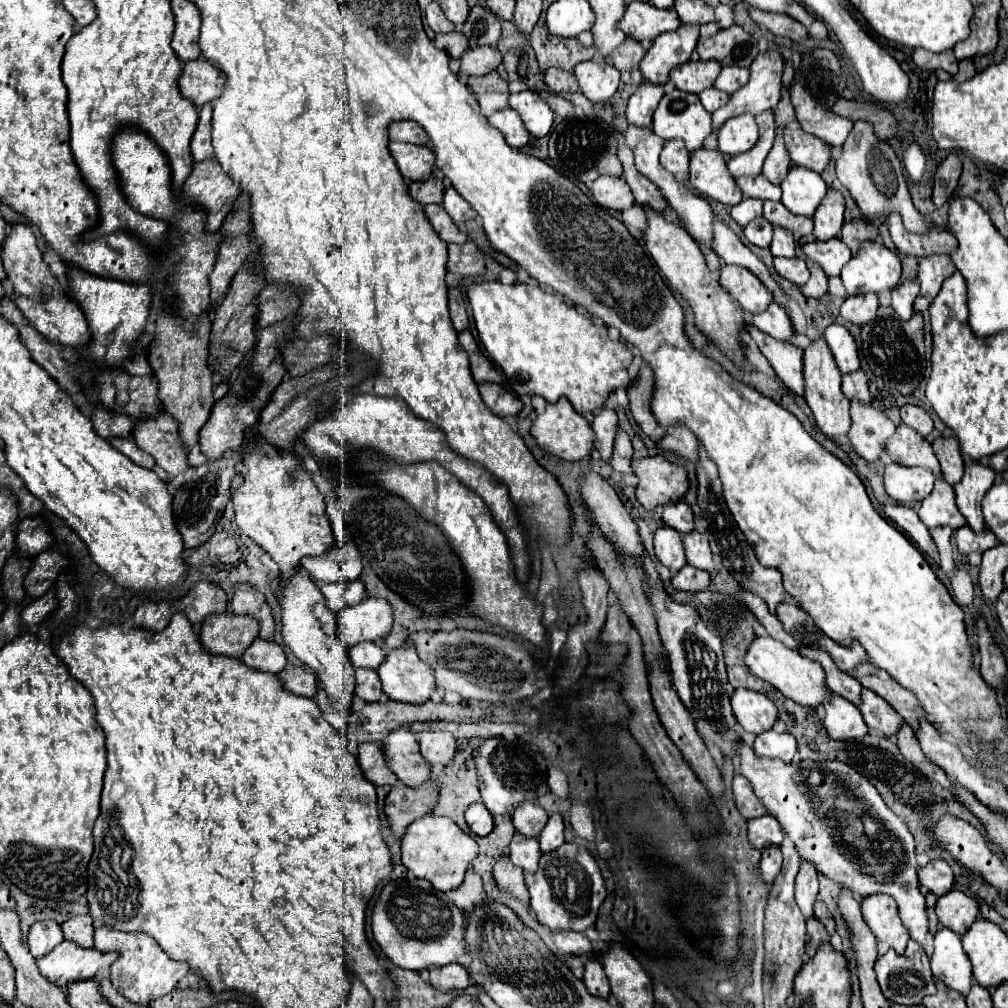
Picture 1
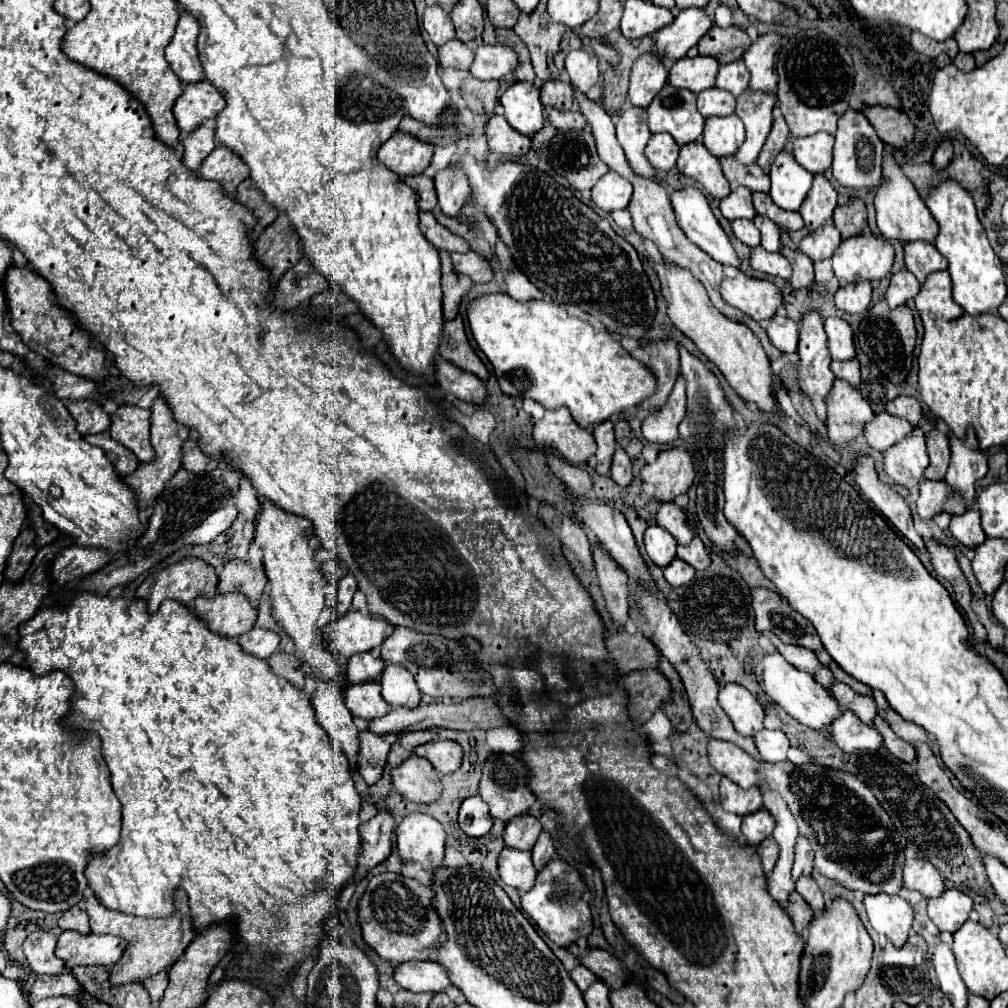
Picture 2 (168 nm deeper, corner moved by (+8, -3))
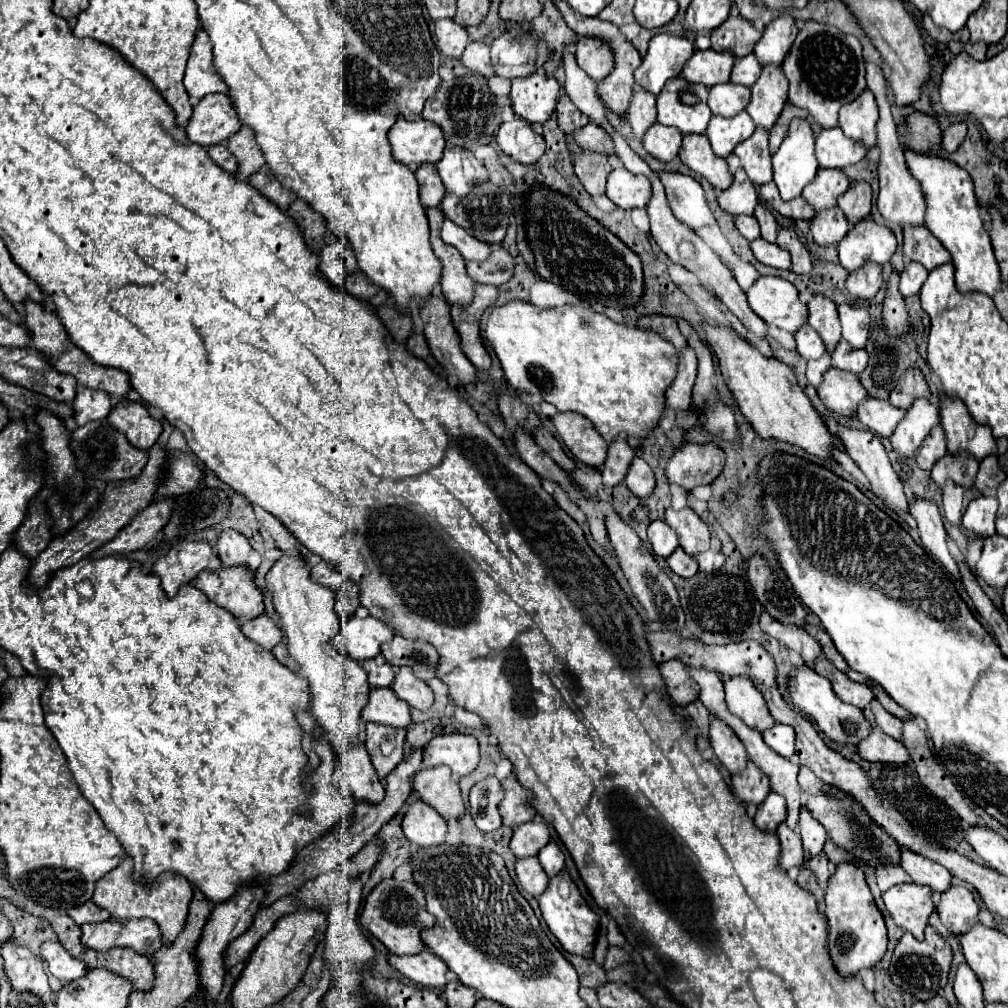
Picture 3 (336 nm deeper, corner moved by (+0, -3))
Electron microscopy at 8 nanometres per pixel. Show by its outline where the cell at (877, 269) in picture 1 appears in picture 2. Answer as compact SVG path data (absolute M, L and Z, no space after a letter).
M852 236L840 242L832 256L832 268L840 284L856 280L882 280L890 274L894 262L894 248L880 236Z

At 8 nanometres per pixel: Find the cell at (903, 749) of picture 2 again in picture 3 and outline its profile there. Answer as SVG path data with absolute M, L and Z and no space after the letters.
M872 700L870 710L872 710L874 718L876 718L876 724L878 724L888 736L892 736L892 738L896 738L896 740L902 740L902 722L900 722L898 718L894 718L892 714L888 714L888 712L880 706L878 700Z

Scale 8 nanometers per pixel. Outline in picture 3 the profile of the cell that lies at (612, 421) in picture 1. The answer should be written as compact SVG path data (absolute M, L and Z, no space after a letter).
M618 436L614 442L608 446L608 458L602 470L602 478L606 486L616 486L624 480L630 460L634 458L634 450L628 446L626 436Z

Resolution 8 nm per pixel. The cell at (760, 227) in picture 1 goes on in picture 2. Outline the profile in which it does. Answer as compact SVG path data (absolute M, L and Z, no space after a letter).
M734 220L732 222L732 230L734 230L734 236L744 242L746 246L754 248L760 244L760 232L758 228L752 224L752 220Z

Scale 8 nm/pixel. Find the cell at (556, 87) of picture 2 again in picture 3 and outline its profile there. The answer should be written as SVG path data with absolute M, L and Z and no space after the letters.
M566 94L558 98L556 112L558 112L558 124L560 124L560 128L562 128L566 134L570 134L570 132L574 132L574 130L578 130L578 128L582 128L584 124L590 122L590 120L568 100Z

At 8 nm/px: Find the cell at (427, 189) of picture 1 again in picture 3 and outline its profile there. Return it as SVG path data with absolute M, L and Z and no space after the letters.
M424 164L416 170L416 180L420 186L420 204L424 208L438 208L442 198L446 196L446 188L436 172L434 164Z

